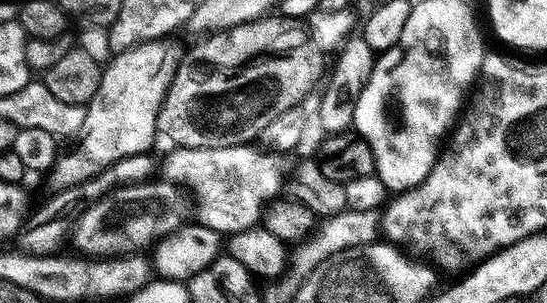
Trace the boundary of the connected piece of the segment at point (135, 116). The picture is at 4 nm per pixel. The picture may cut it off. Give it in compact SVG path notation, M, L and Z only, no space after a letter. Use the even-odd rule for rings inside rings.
M155 40L141 42L109 60L110 63L105 63L96 96L92 96L85 107L83 126L76 138L78 154L74 150L67 154L65 151L45 175L47 184L54 186L52 188L65 188L71 183L83 182L92 177L92 172L101 172L121 158L147 153L156 139L158 113L174 79L180 61L179 51L174 51L170 40ZM78 158L87 167L78 166Z

